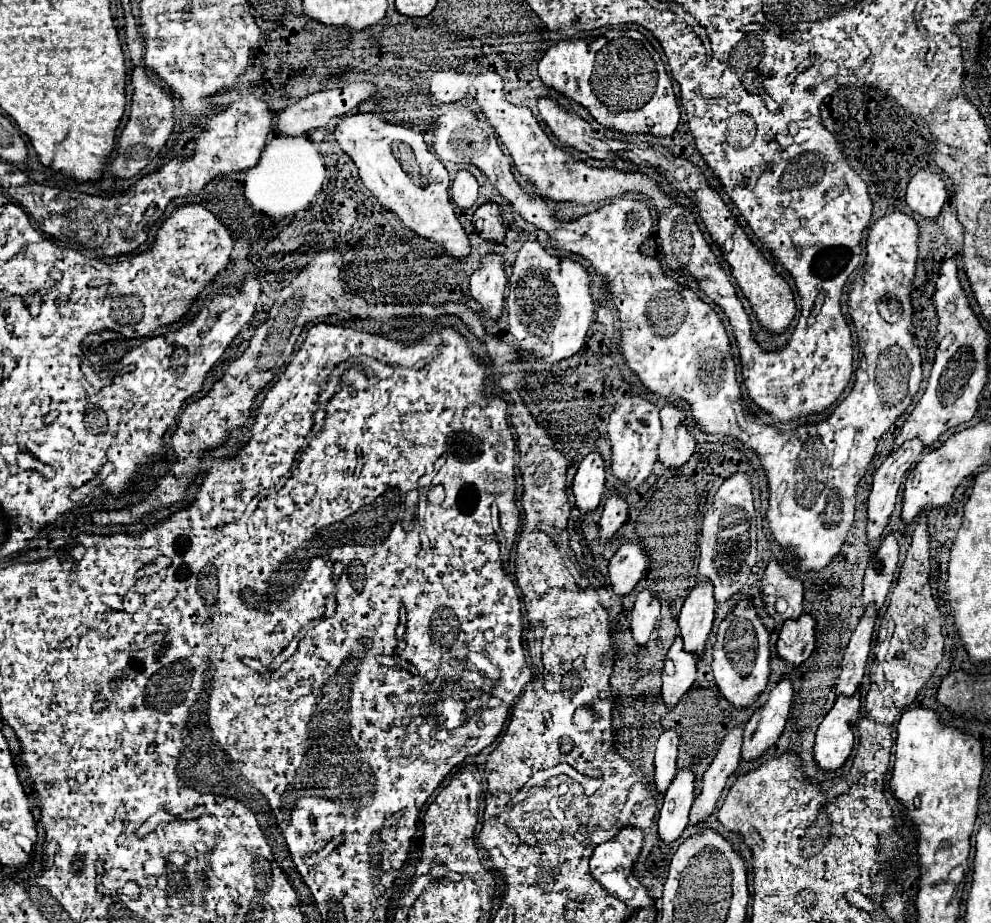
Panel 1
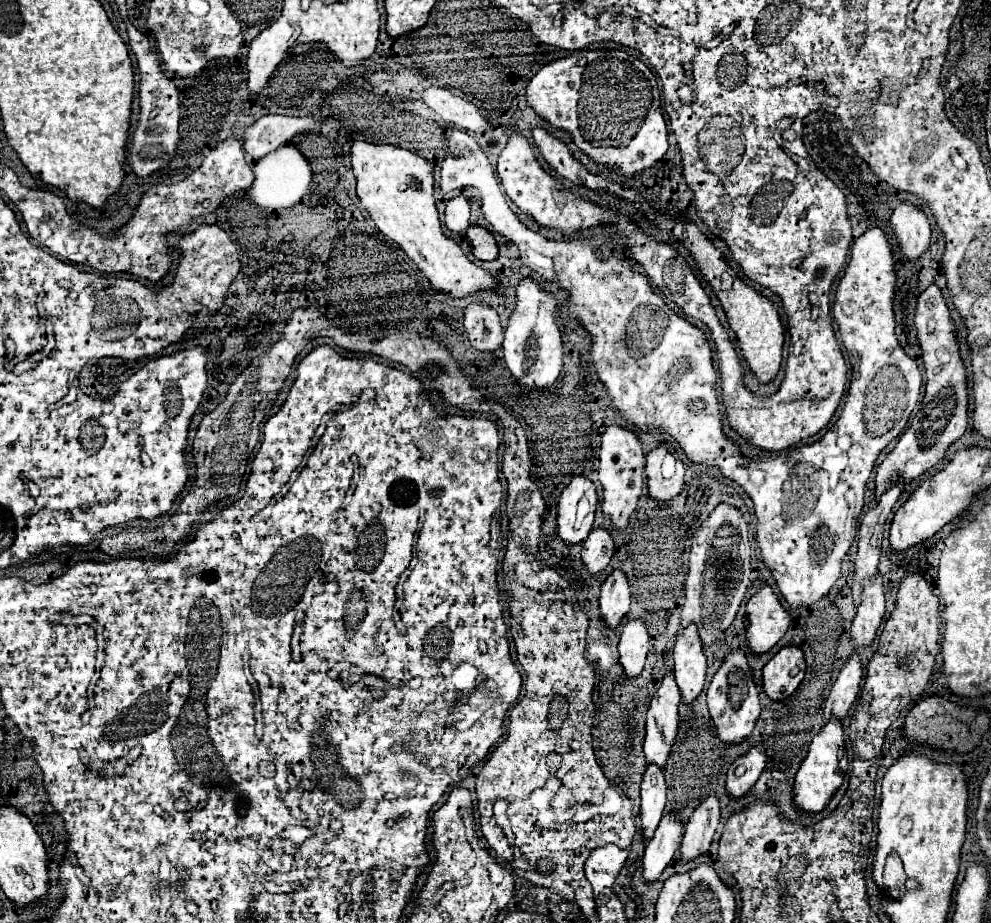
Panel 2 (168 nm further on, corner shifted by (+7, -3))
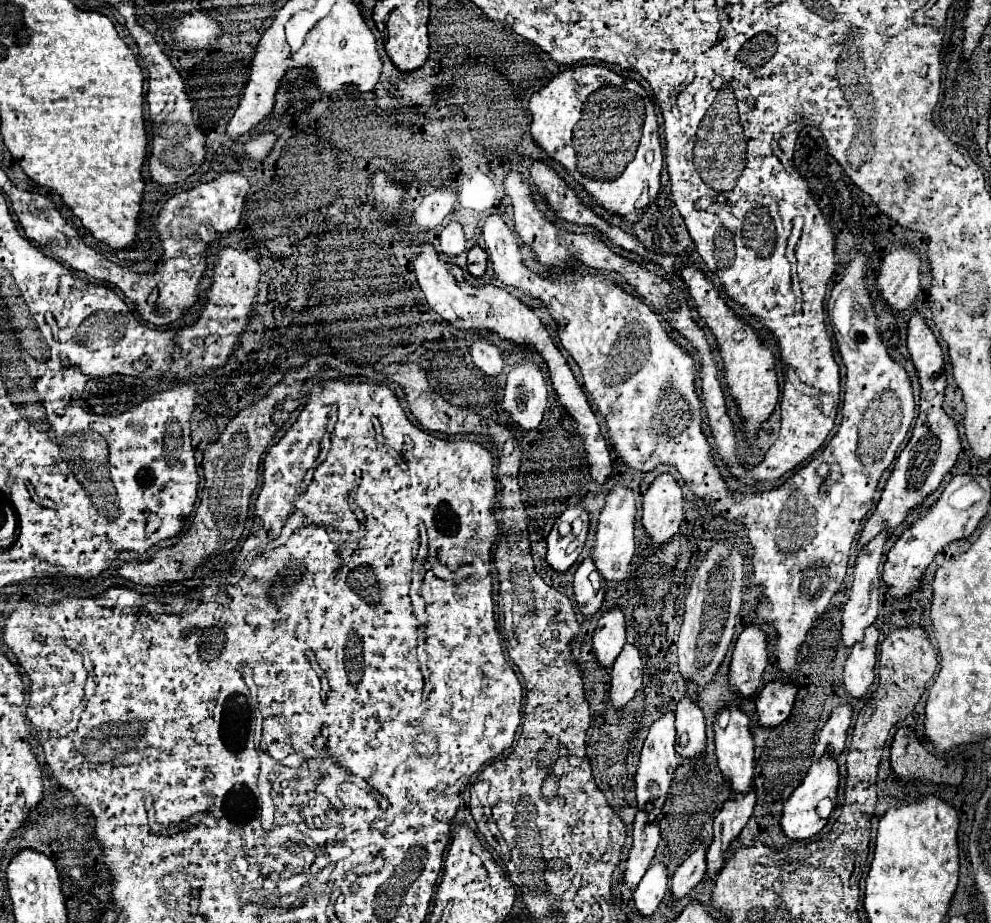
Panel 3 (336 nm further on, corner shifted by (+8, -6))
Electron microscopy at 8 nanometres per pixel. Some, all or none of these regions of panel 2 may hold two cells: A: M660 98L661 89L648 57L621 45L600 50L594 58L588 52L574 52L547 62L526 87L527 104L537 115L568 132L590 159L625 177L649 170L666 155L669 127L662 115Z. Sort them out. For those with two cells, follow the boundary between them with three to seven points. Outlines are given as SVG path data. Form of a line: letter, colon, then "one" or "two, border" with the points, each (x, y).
A: one

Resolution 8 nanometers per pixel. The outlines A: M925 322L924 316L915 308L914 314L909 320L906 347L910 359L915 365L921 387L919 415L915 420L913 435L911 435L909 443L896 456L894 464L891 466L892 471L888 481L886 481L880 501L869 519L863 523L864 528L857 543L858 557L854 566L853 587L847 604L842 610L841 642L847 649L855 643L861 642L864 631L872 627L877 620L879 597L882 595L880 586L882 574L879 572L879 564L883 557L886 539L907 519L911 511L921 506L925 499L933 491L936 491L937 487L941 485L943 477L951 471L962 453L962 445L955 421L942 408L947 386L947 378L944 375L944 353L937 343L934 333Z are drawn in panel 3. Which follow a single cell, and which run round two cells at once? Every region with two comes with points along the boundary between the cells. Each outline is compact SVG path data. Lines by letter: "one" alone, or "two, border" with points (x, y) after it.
A: two, border (886, 538), (881, 532), (858, 554)

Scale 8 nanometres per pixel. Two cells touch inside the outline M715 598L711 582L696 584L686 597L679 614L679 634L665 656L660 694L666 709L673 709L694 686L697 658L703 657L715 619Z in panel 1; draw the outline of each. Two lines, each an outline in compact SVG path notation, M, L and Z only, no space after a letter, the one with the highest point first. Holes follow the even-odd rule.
M711 582L696 584L686 597L679 614L679 634L684 649L703 657L715 619L715 598Z
M680 638L674 639L665 656L660 694L666 709L673 709L694 686L696 656L687 652Z

